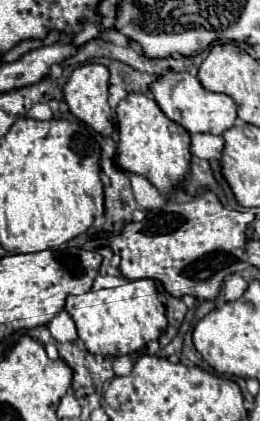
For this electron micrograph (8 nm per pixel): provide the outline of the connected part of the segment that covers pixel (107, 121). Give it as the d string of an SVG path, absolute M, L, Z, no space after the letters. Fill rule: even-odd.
M104 65L78 67L64 85L64 99L76 119L108 137L114 129L114 113L108 105L110 71Z

